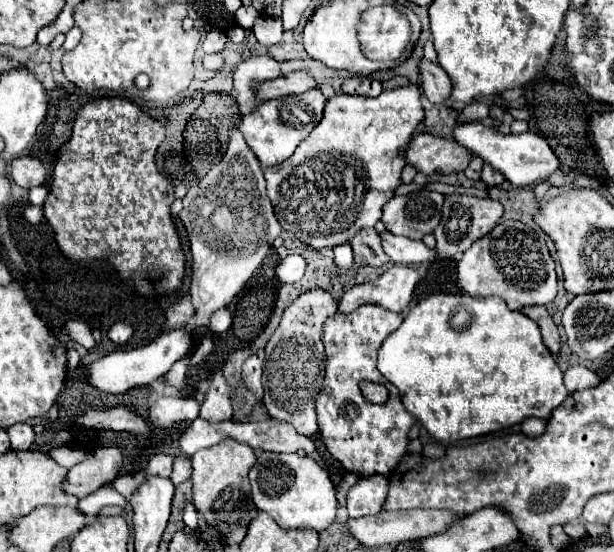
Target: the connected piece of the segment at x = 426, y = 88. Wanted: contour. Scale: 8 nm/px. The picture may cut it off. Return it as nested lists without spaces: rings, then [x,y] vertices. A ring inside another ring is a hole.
[[[423,59],[421,61],[421,89],[431,103],[443,103],[451,95],[453,85],[447,73],[439,65]]]

